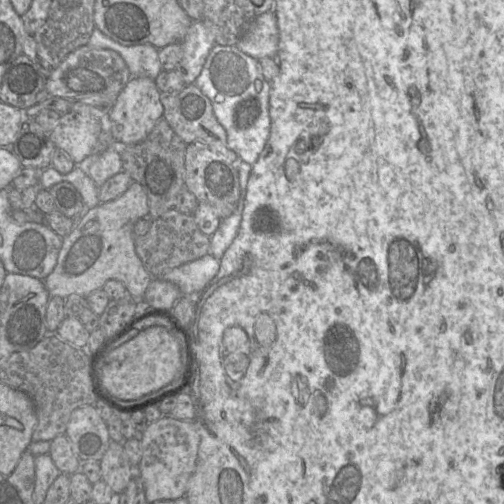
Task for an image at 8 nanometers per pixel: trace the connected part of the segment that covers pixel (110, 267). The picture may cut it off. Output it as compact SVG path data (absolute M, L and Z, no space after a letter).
M136 181L118 198L100 203L86 209L85 212L74 220L72 231L62 238L62 246L58 254L53 271L44 279L46 289L51 296L66 298L72 294L87 297L93 291L102 289L104 284L111 279L121 281L128 293L135 299L143 299L144 293L152 280L152 275L146 270L141 259L136 253L133 226L137 220L147 218L149 215L148 197L144 188Z

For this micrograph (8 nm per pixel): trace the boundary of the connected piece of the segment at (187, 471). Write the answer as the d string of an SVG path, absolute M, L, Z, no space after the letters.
M162 415L148 425L141 439L142 458L135 468L135 474L142 479L148 503L186 497L188 483L195 470L199 444L200 435L194 420L185 421Z

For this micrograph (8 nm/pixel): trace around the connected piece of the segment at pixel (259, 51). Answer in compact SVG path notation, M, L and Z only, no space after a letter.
M275 12L257 16L243 33L236 47L256 60L273 57L278 52L279 31Z

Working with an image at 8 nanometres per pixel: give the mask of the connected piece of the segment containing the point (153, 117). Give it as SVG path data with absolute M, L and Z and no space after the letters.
M132 76L130 78L108 114L108 121L115 143L119 145L137 144L150 134L156 123L163 118L160 94L155 80L144 76Z

